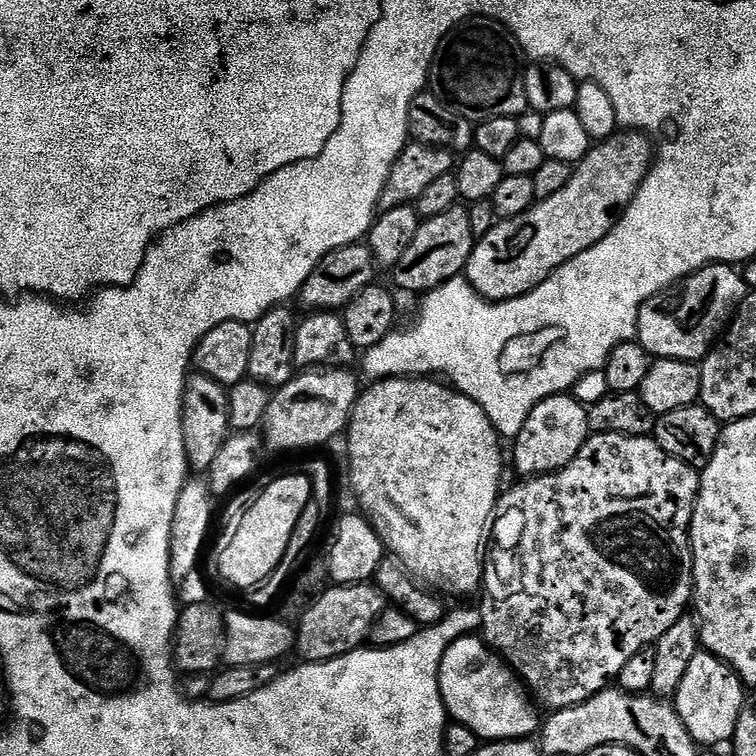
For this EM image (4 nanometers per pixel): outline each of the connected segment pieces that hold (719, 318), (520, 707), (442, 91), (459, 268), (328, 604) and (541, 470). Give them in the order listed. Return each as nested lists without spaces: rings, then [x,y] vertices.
[[[708,264],[643,304],[636,327],[638,342],[652,358],[699,362],[720,339],[749,291],[733,265]]]
[[[476,634],[458,638],[446,650],[440,667],[440,693],[449,717],[470,726],[484,742],[532,738],[542,724],[524,681]]]
[[[473,18],[456,25],[446,34],[432,59],[431,91],[473,122],[511,116],[519,118],[529,111],[529,106],[524,81],[526,64],[520,61],[521,53],[516,47],[512,31],[499,20]]]
[[[457,206],[446,210],[446,214],[438,214],[438,218],[423,221],[418,234],[414,234],[414,242],[410,242],[410,247],[402,257],[402,262],[395,266],[397,286],[408,292],[420,292],[419,294],[427,294],[442,286],[467,269],[473,243],[467,207]]]
[[[375,583],[329,586],[316,599],[314,606],[310,606],[310,610],[306,610],[304,617],[295,625],[295,655],[300,655],[299,659],[309,664],[321,664],[323,660],[333,660],[346,655],[348,652],[353,652],[354,649],[361,647],[368,640],[374,622],[378,622],[378,618],[384,613],[385,607],[384,595],[380,593],[380,589],[376,587]]]
[[[572,394],[551,396],[534,410],[530,410],[530,418],[522,426],[522,430],[514,438],[516,444],[510,452],[510,464],[516,467],[517,477],[531,478],[545,476],[551,472],[560,472],[582,450],[590,435],[588,426],[588,408],[581,404]]]

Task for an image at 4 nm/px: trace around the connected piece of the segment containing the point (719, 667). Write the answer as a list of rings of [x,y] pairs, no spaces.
[[[701,650],[694,654],[690,667],[682,677],[682,686],[678,686],[674,697],[674,707],[697,745],[727,745],[734,734],[734,726],[738,726],[738,710],[742,710],[745,695],[746,686],[736,671],[714,654]]]

